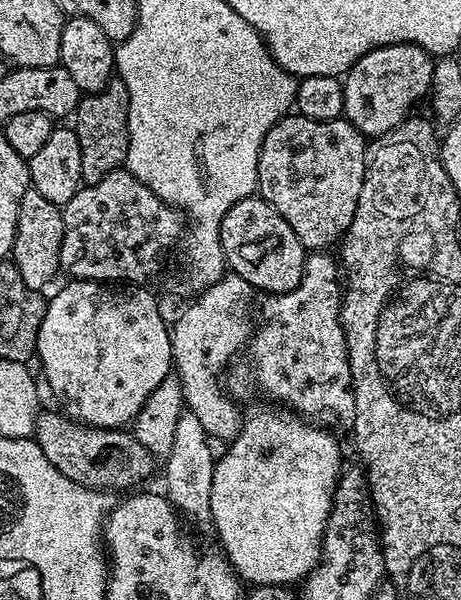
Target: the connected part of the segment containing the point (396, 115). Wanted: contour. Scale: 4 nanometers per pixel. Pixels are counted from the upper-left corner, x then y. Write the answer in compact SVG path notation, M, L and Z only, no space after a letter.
M387 44L370 50L343 77L343 119L357 128L365 138L375 138L394 130L413 115L416 103L431 90L433 57L417 44Z

